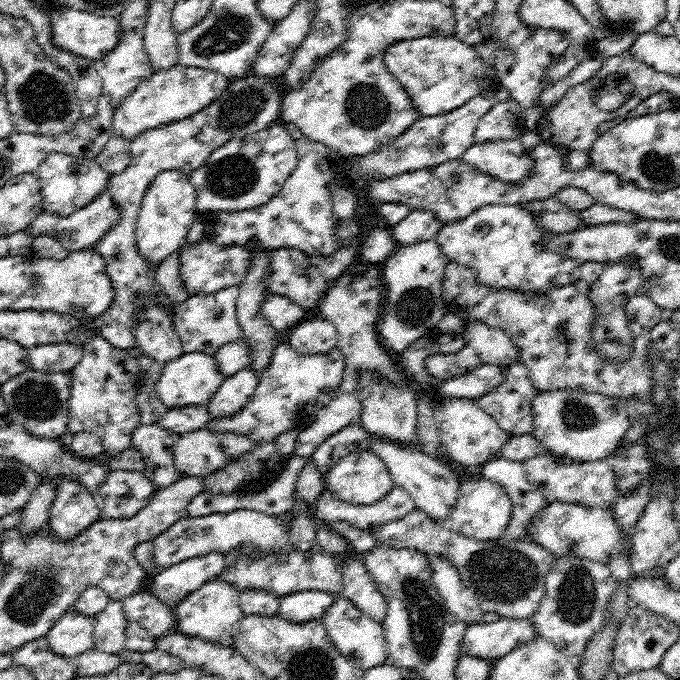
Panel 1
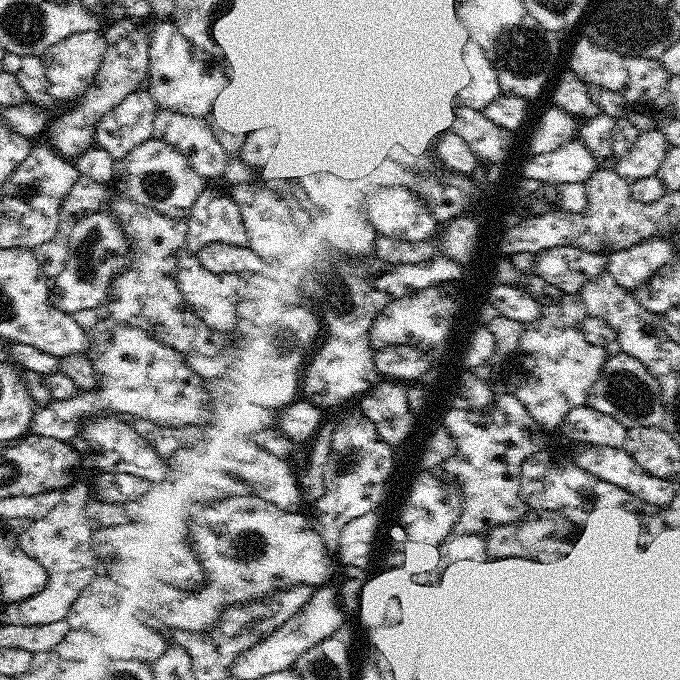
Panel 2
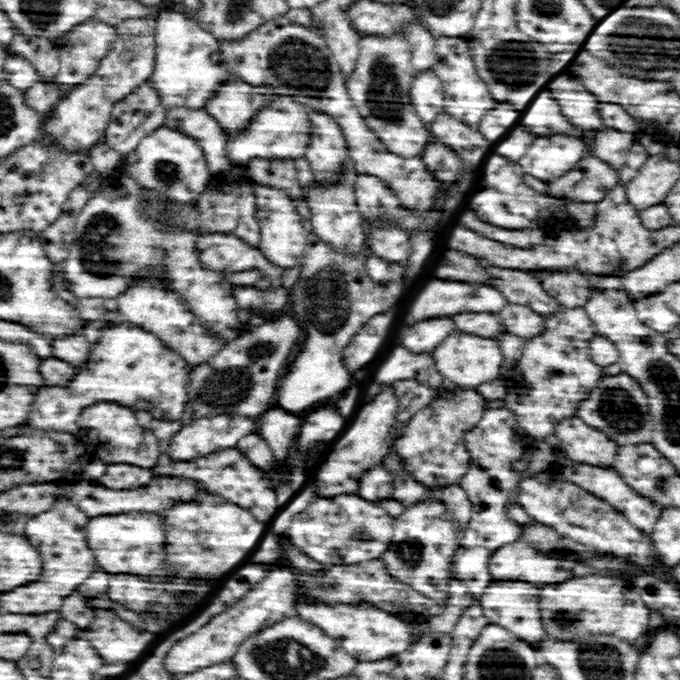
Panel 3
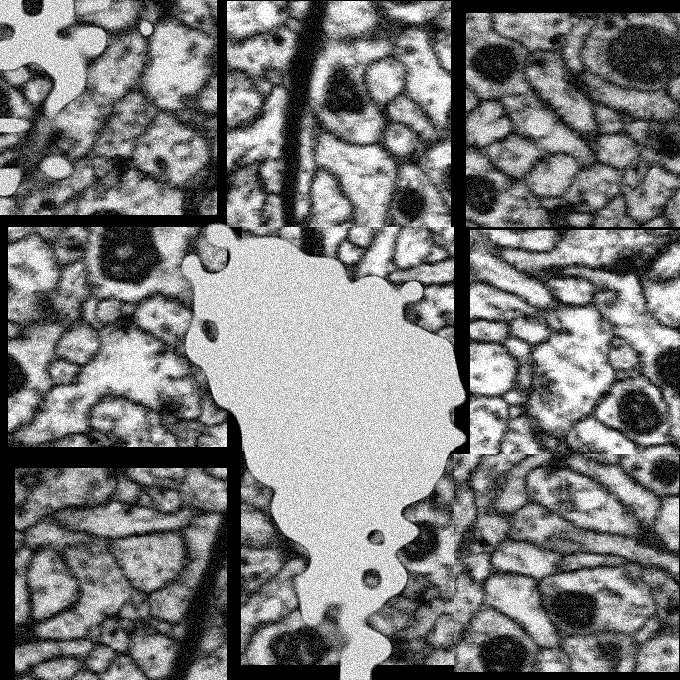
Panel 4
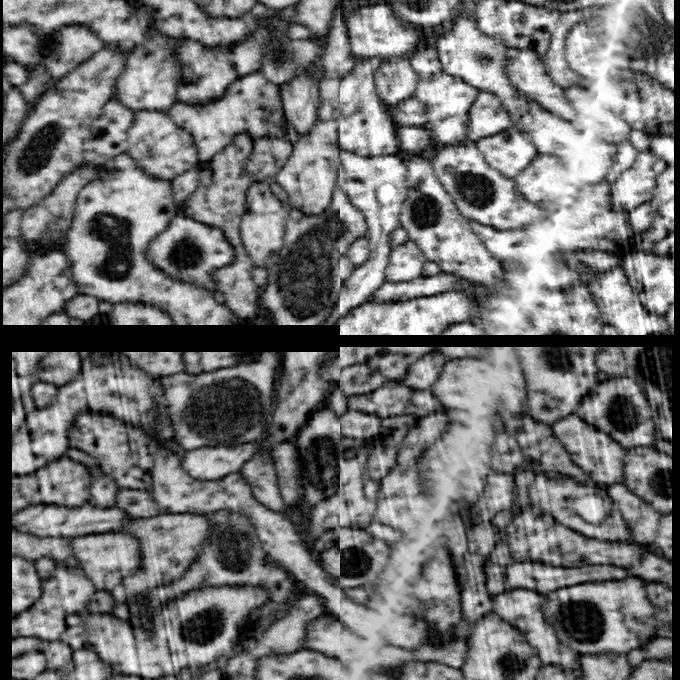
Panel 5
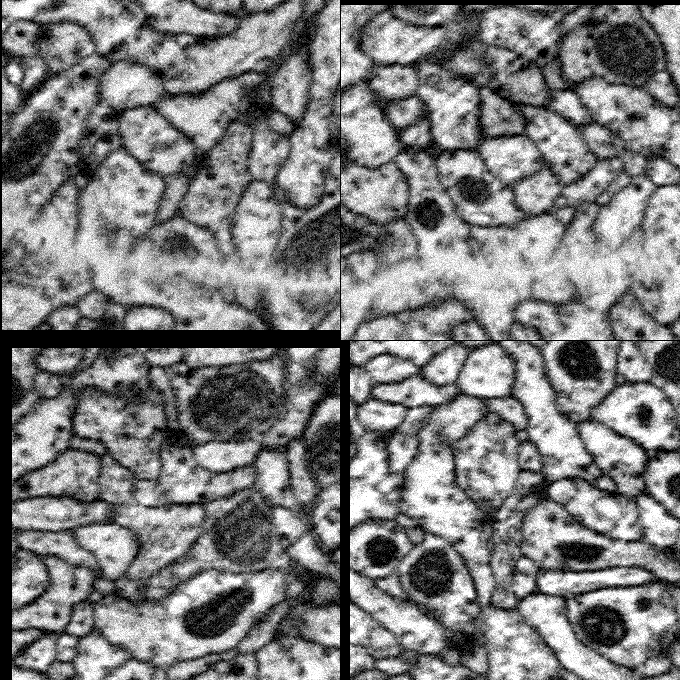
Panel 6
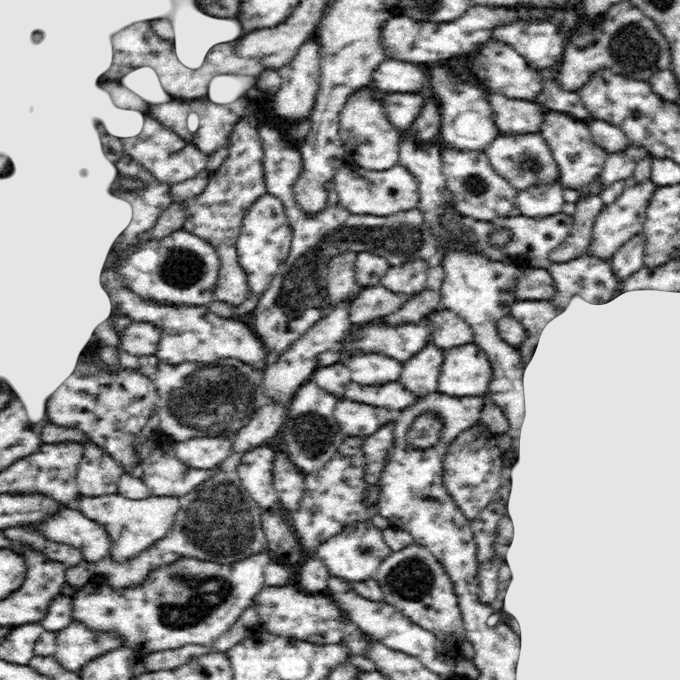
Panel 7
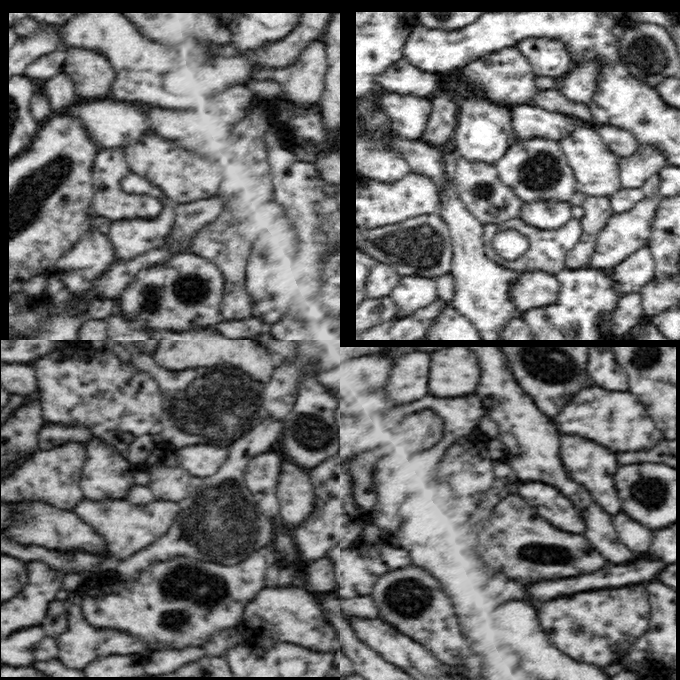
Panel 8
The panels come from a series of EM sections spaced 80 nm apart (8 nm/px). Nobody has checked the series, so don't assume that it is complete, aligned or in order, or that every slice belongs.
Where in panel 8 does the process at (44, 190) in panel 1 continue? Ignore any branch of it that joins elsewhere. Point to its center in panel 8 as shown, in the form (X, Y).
(516, 623)

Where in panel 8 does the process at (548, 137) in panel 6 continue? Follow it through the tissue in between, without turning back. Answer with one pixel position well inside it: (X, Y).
(597, 169)

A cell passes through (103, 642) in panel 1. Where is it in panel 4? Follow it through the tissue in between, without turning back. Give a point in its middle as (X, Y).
(648, 201)

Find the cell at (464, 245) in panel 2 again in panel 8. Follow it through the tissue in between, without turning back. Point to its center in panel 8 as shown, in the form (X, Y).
(412, 294)

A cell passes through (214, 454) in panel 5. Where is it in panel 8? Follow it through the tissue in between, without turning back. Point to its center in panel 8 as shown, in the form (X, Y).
(202, 461)

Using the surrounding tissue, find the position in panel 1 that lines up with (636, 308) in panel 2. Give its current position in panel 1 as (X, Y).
(59, 478)

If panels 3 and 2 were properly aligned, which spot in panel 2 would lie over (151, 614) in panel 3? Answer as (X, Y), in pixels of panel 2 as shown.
(163, 607)

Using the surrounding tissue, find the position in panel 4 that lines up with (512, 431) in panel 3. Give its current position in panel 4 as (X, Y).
(535, 435)

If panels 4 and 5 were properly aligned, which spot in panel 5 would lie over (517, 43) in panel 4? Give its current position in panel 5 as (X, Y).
(506, 35)

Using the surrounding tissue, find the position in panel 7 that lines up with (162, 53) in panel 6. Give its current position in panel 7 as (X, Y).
(169, 64)

